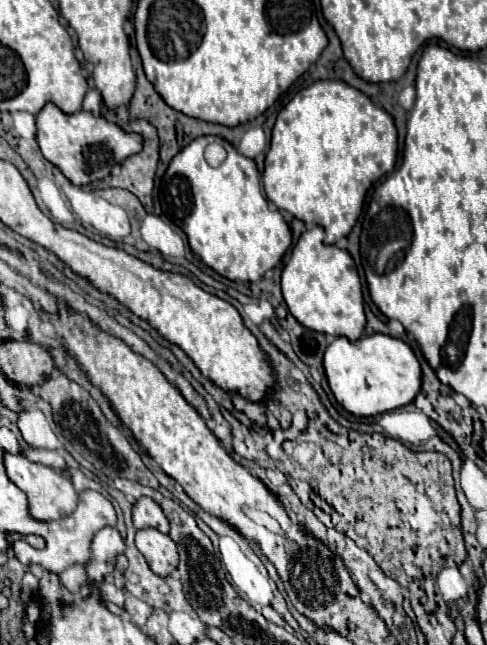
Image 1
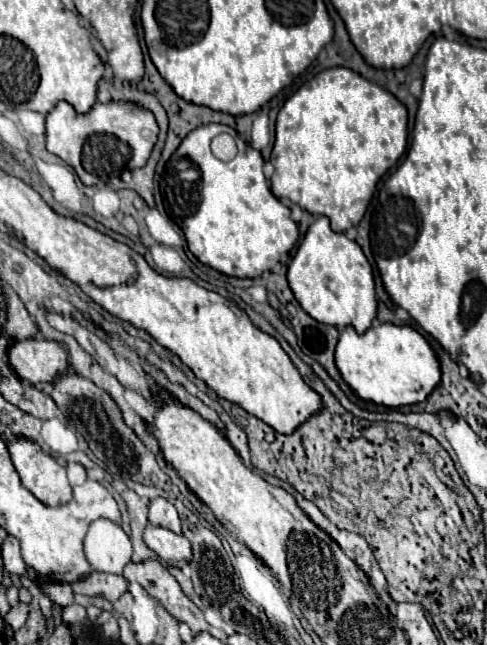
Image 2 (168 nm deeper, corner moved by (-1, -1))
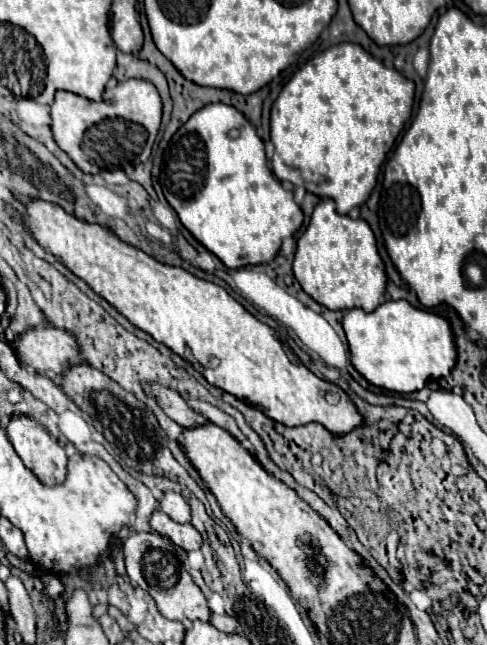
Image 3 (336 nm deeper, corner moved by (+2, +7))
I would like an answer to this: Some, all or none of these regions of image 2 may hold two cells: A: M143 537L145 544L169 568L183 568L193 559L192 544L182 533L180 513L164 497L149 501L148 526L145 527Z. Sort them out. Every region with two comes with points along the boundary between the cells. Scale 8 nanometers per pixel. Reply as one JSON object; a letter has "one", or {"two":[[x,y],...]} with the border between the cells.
{"A":{"two":[[148,525],[160,525],[176,533],[181,533]]}}

